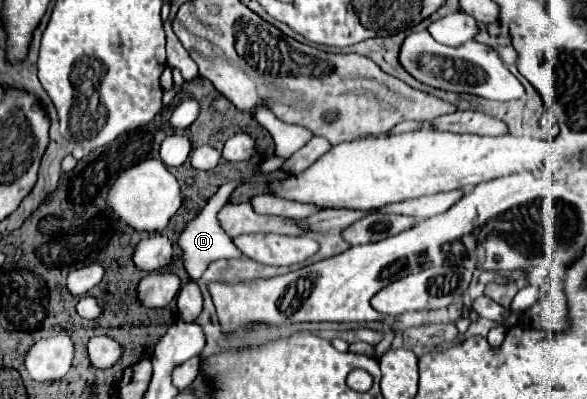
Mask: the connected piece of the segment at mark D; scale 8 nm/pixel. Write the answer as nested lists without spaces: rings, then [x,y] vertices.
[[[232,181],[219,186],[215,196],[207,202],[207,206],[195,216],[191,218],[185,228],[181,230],[179,238],[177,238],[177,246],[181,248],[181,260],[185,264],[185,270],[191,278],[195,278],[195,282],[199,282],[199,278],[207,270],[207,266],[215,260],[223,260],[223,258],[241,258],[243,254],[235,248],[235,244],[231,244],[231,238],[225,234],[225,230],[221,228],[219,220],[217,220],[217,212],[219,208],[227,202],[229,194],[233,192],[238,186],[241,185],[240,181]]]

